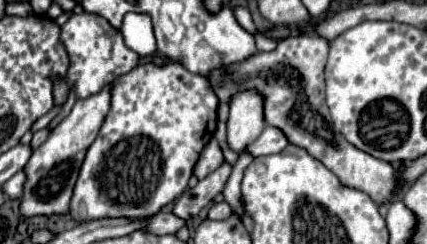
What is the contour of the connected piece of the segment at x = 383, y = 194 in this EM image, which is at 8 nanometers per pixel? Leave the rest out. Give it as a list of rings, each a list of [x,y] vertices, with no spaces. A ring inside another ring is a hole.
[[[291,36],[281,40],[273,52],[257,52],[245,62],[213,70],[207,78],[221,102],[229,102],[229,98],[241,90],[259,90],[265,98],[265,120],[269,126],[281,128],[291,144],[305,148],[313,158],[321,160],[343,186],[367,192],[379,206],[387,204],[403,188],[399,172],[389,162],[381,162],[357,150],[343,134],[331,132],[323,78],[327,52],[329,44],[321,36]]]

